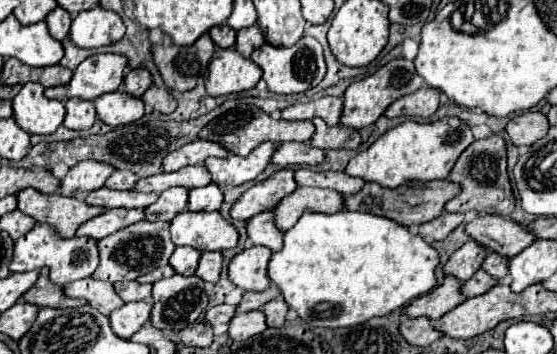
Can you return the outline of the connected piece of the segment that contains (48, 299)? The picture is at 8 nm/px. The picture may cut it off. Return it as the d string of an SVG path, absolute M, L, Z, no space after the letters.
M46 268L40 270L40 276L38 276L36 284L26 294L22 294L22 300L30 302L30 304L36 304L36 306L48 306L48 308L78 308L78 306L88 304L86 300L64 298L62 288L50 284Z

